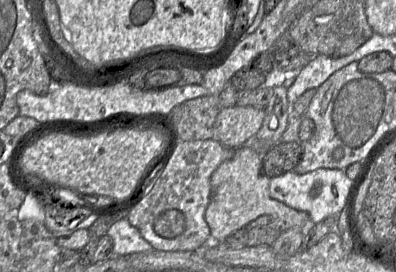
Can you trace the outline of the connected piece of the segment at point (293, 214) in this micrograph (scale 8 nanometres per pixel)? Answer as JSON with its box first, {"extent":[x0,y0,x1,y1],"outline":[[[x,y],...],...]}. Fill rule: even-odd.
{"extent":[205,147,314,243],"outline":[[[252,147],[235,149],[233,156],[222,162],[210,178],[210,202],[205,212],[206,222],[211,232],[211,243],[222,243],[231,234],[240,230],[262,215],[271,215],[282,222],[282,229],[298,228],[304,236],[314,226],[314,222],[303,211],[295,210],[269,194],[269,181],[263,171],[261,155]]]}

